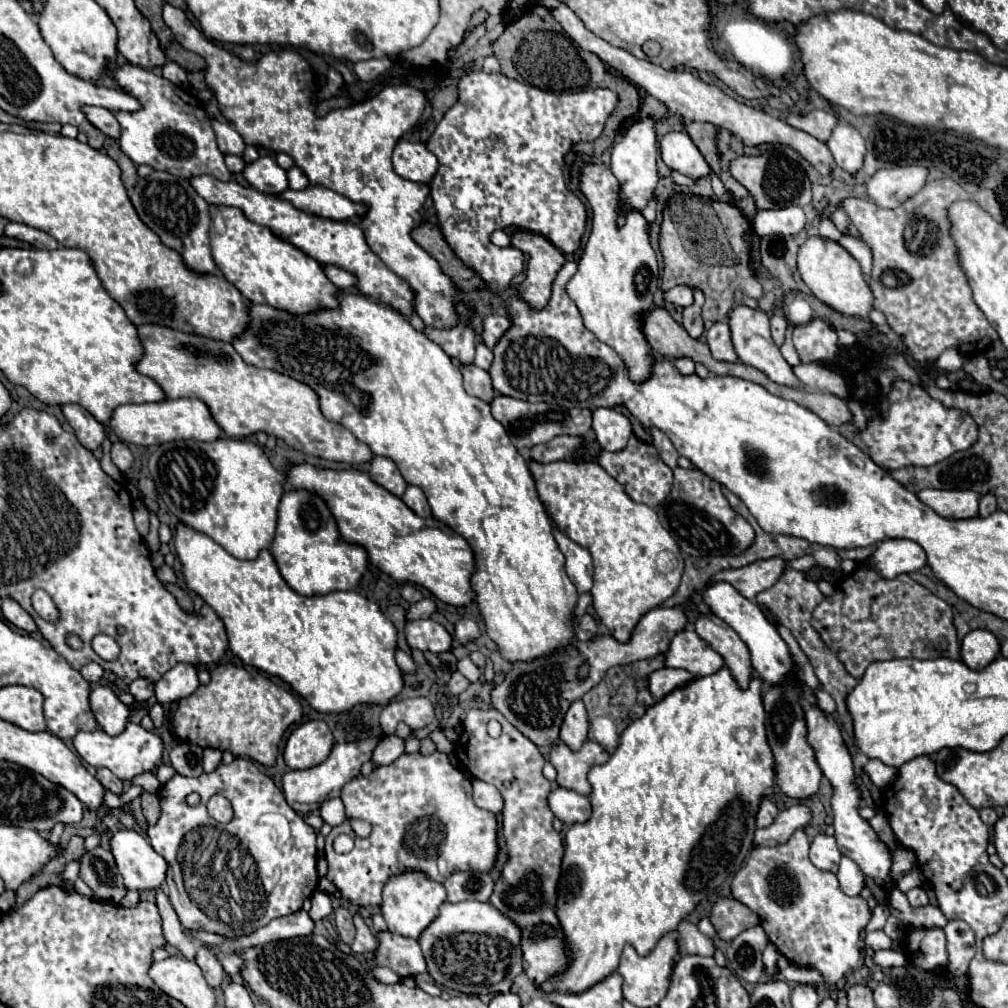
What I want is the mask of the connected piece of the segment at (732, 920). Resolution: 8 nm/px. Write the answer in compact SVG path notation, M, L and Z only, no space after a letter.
M722 897L712 907L710 923L716 927L718 937L722 941L732 941L742 931L756 927L760 923L760 919L746 905L740 905L740 901L736 901L732 897Z

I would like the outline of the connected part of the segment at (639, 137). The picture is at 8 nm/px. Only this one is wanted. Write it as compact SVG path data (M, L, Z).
M652 117L646 121L638 121L628 129L628 133L622 137L618 145L612 149L612 163L610 171L618 179L618 219L616 225L622 227L626 223L626 215L630 211L644 211L648 201L652 199L656 185L658 185L658 169L656 169L656 125Z

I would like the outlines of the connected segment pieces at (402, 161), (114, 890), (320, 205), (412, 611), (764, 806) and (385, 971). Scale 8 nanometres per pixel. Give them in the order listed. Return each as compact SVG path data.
M398 141L392 155L394 171L416 183L430 183L438 169L436 157L426 149L424 143L410 143L410 141Z
M96 847L82 857L80 877L92 889L96 901L120 905L122 897L126 895L124 881L116 869L116 861L104 847Z
M310 185L302 191L288 189L288 191L280 193L280 199L292 203L296 209L300 209L304 213L334 219L334 221L358 219L368 213L366 205L354 203L354 201L350 201L350 199L346 199L322 185Z
M422 599L422 601L414 603L414 605L408 609L406 619L408 619L408 621L414 621L414 619L428 619L434 611L436 611L436 601L434 601L434 599Z
M762 797L760 809L758 809L758 813L756 813L756 825L758 825L758 827L768 827L768 825L774 821L776 813L778 813L778 809L776 809L774 801L772 801L770 797Z
M376 967L372 973L374 973L374 977L376 977L378 981L384 981L384 983L398 983L398 981L402 979L398 973L394 973L394 971L388 969L388 967Z

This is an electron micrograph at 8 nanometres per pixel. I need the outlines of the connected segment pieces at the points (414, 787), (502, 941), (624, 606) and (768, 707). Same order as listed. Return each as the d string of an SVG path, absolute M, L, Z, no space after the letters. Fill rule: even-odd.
M434 751L432 755L424 757L420 753L402 755L394 763L386 767L376 767L368 777L356 777L342 789L342 801L346 805L348 819L366 819L372 823L372 835L368 839L360 839L354 835L348 821L334 827L332 833L326 837L326 861L328 861L328 875L342 893L344 899L352 901L360 907L376 907L382 903L382 887L392 875L404 871L422 871L432 881L442 883L448 875L456 871L490 871L498 857L498 821L496 815L480 809L472 801L472 783L470 779L450 765L448 755ZM338 835L350 835L354 839L354 849L346 855L340 855L332 849L332 841Z
M446 901L440 907L440 915L436 917L436 921L432 921L432 925L428 925L418 943L426 957L428 973L434 977L436 983L466 995L490 995L508 993L514 977L518 977L524 971L520 939L520 927L494 905L482 901ZM454 935L456 945L450 943Z
M530 461L530 471L534 475L538 495L546 511L550 513L554 525L562 529L572 541L588 549L592 555L594 585L590 593L594 597L594 609L600 621L620 643L630 641L636 623L648 611L652 611L668 597L672 597L680 585L680 577L684 571L684 557L674 537L662 527L654 509L650 509L644 503L632 501L624 491L624 487L612 475L608 475L598 463L576 465L574 461L554 461L548 465L536 465L536 461Z
M788 681L778 687L768 687L764 693L764 711L766 711L766 737L774 755L774 781L786 797L792 799L808 799L812 797L822 781L820 767L816 765L816 757L812 747L806 741L806 725L804 711L798 703L798 685Z

